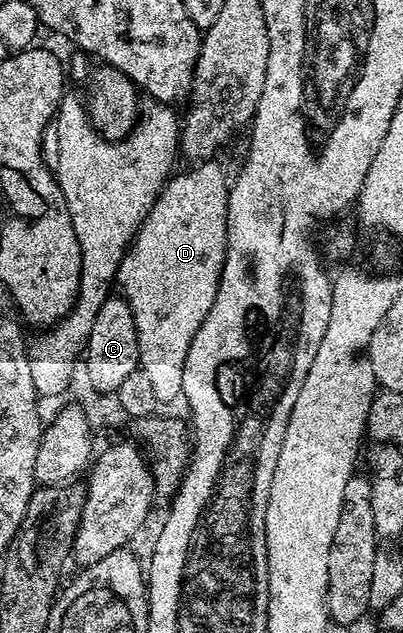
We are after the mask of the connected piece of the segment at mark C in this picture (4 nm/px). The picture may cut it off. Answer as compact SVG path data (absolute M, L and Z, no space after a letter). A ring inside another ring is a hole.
M112 294L106 302L102 302L102 310L98 310L90 326L88 347L83 353L82 361L86 366L88 387L108 393L117 393L122 382L140 368L138 330L134 322L134 314L123 295Z

